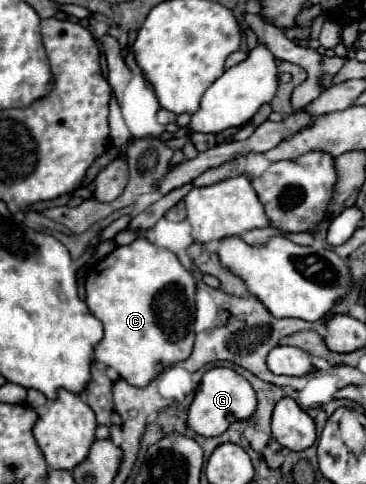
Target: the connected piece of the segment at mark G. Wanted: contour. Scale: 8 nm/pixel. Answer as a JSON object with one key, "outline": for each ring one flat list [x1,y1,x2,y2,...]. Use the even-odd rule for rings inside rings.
{"outline":[[211,368,203,374,193,404,189,406,189,426,201,436,223,434,233,420,249,420,257,410,257,396,253,386,231,368]]}

